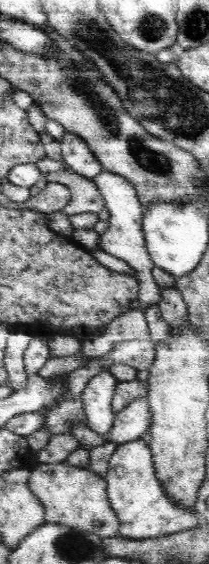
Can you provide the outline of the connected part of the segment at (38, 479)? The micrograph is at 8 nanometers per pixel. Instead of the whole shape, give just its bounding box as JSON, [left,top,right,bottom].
[28,461,120,537]

